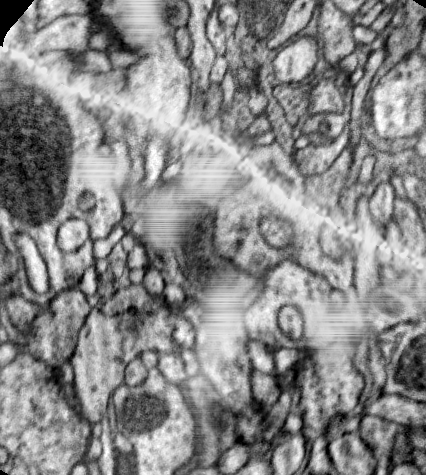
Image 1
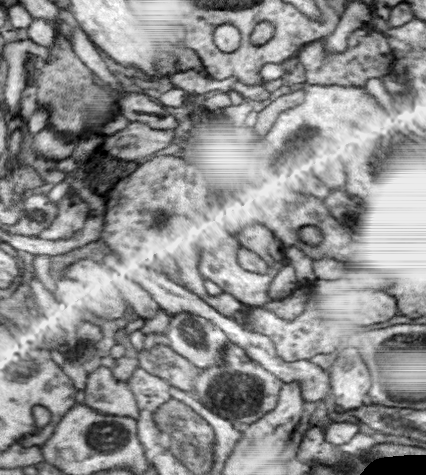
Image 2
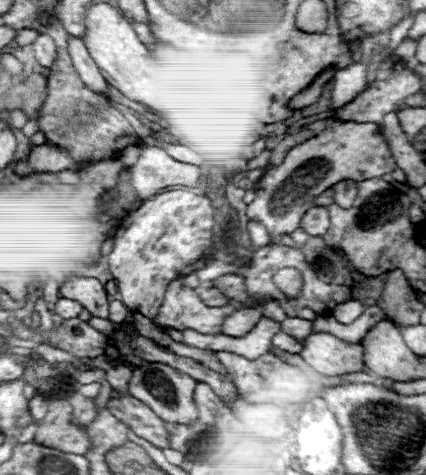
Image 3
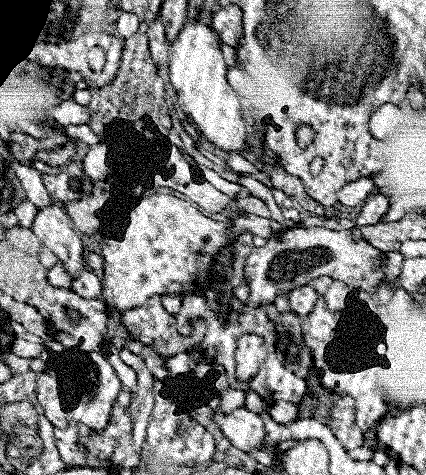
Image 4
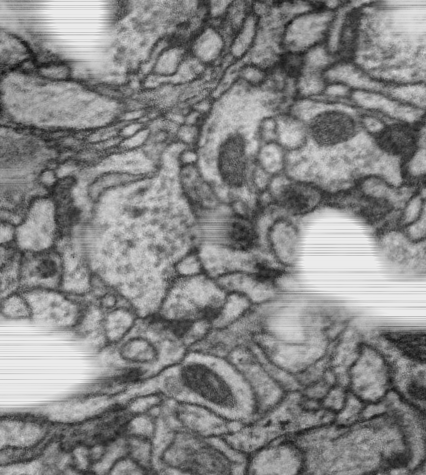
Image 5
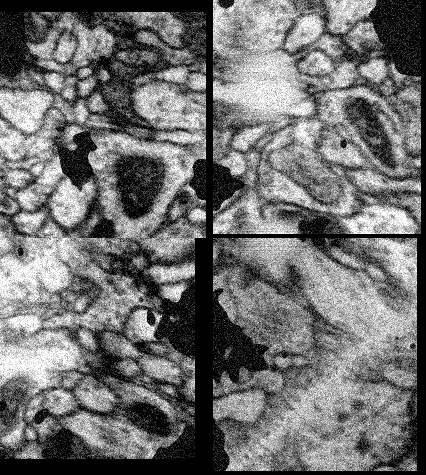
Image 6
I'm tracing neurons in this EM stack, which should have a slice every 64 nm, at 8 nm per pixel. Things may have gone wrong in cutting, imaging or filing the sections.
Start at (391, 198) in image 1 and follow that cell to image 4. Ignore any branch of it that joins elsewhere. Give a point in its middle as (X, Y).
(19, 237)

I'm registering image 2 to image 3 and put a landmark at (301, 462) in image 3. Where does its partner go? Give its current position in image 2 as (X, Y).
(333, 412)

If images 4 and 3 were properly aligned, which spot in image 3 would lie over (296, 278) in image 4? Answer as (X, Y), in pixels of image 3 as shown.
(299, 207)

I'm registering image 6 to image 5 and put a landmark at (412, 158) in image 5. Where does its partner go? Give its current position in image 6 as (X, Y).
(198, 31)

